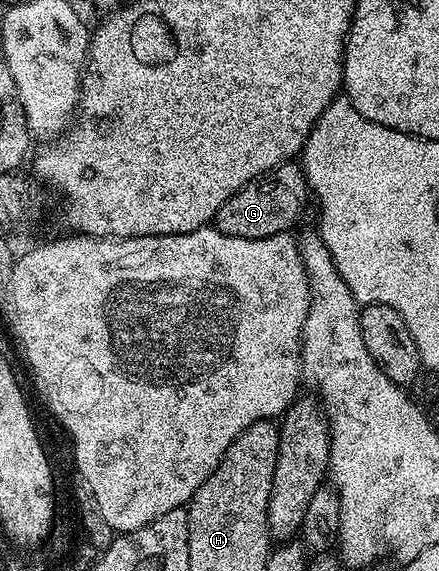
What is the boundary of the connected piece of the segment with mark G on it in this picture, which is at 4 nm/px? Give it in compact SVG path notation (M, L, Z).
M296 162L280 164L271 172L250 180L246 187L239 188L218 210L214 226L222 234L234 238L270 238L292 229L299 222L308 200L310 204L308 178L303 167Z

